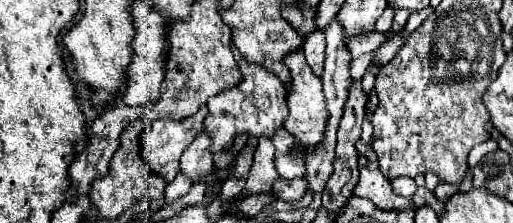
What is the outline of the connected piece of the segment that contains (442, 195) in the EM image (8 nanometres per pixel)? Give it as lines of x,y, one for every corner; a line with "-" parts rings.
440,182
440,184
434,188
434,196
436,196
440,202
448,200
448,198
450,198
450,196
454,196
456,192
458,192
458,186
448,184
448,182

